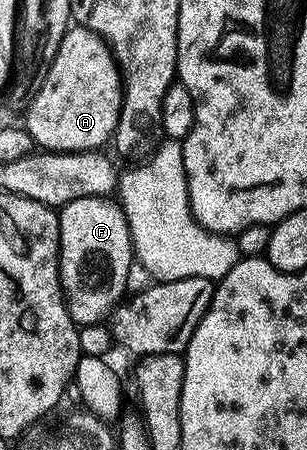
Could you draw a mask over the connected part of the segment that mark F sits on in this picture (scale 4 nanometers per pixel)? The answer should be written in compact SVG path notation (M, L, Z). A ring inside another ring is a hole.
M79 197L69 203L63 204L59 208L60 216L60 290L64 292L64 304L70 313L70 317L78 325L83 324L103 324L105 320L111 316L116 310L118 304L125 298L128 287L128 274L132 271L132 263L134 267L134 252L132 250L132 235L128 232L128 222L124 216L124 209L119 202L111 201L106 197Z

